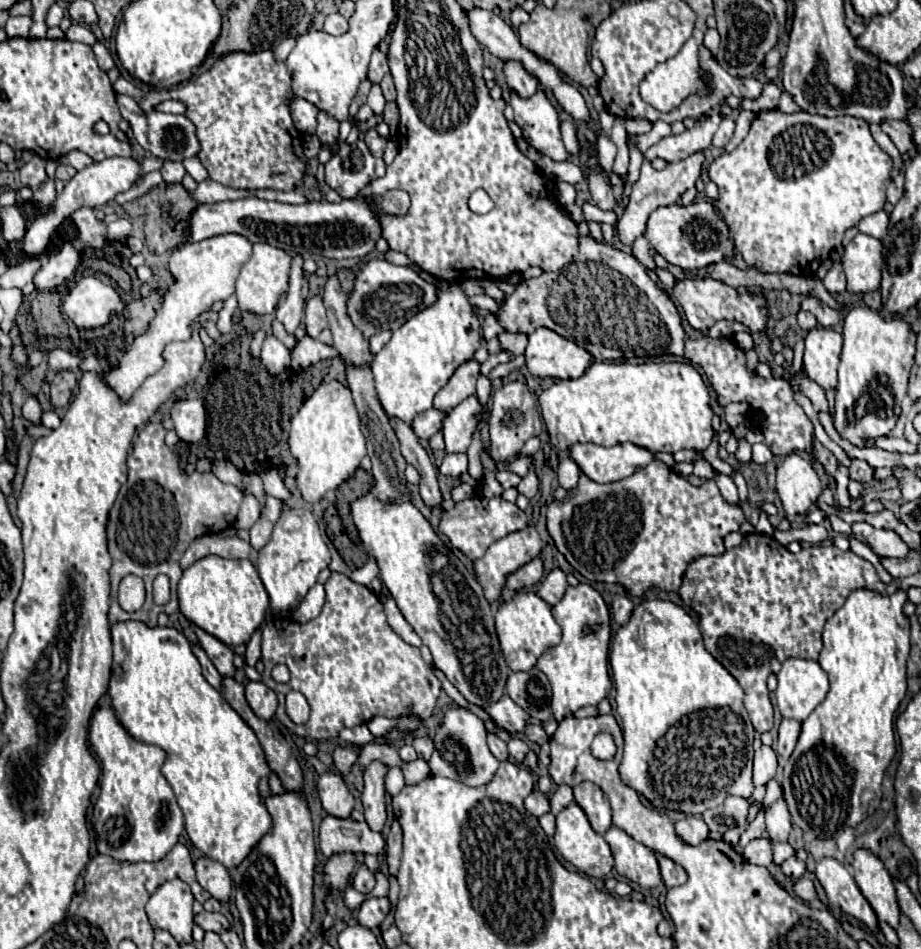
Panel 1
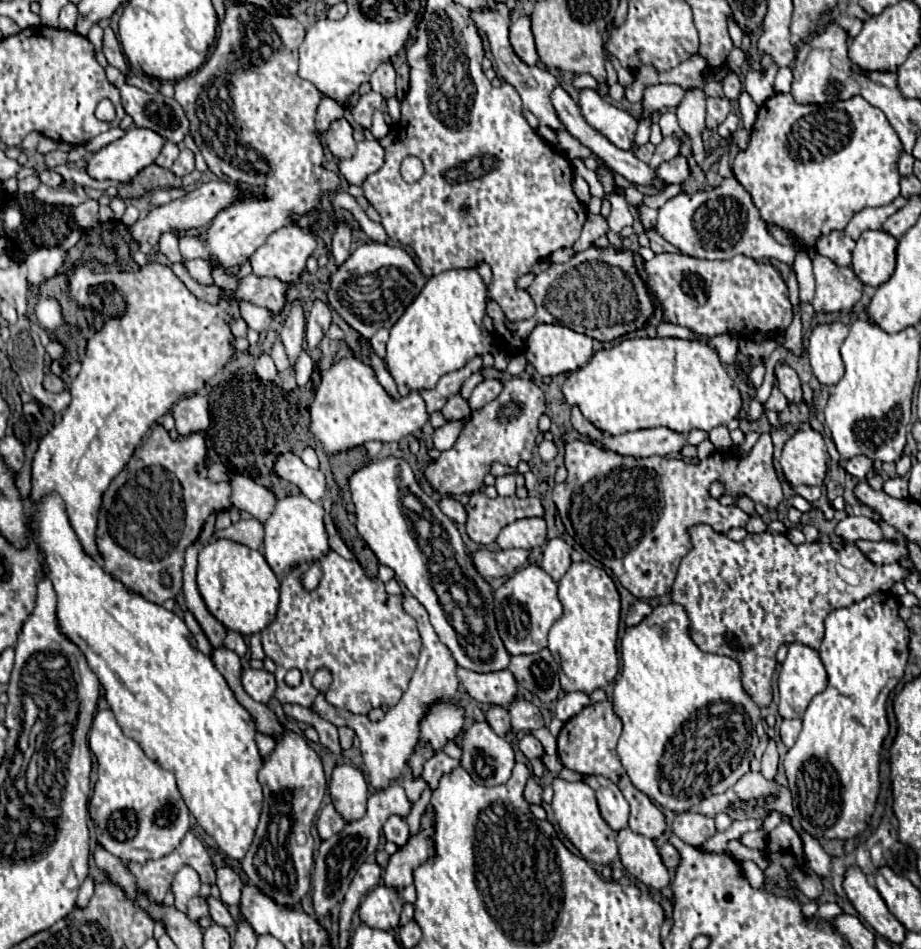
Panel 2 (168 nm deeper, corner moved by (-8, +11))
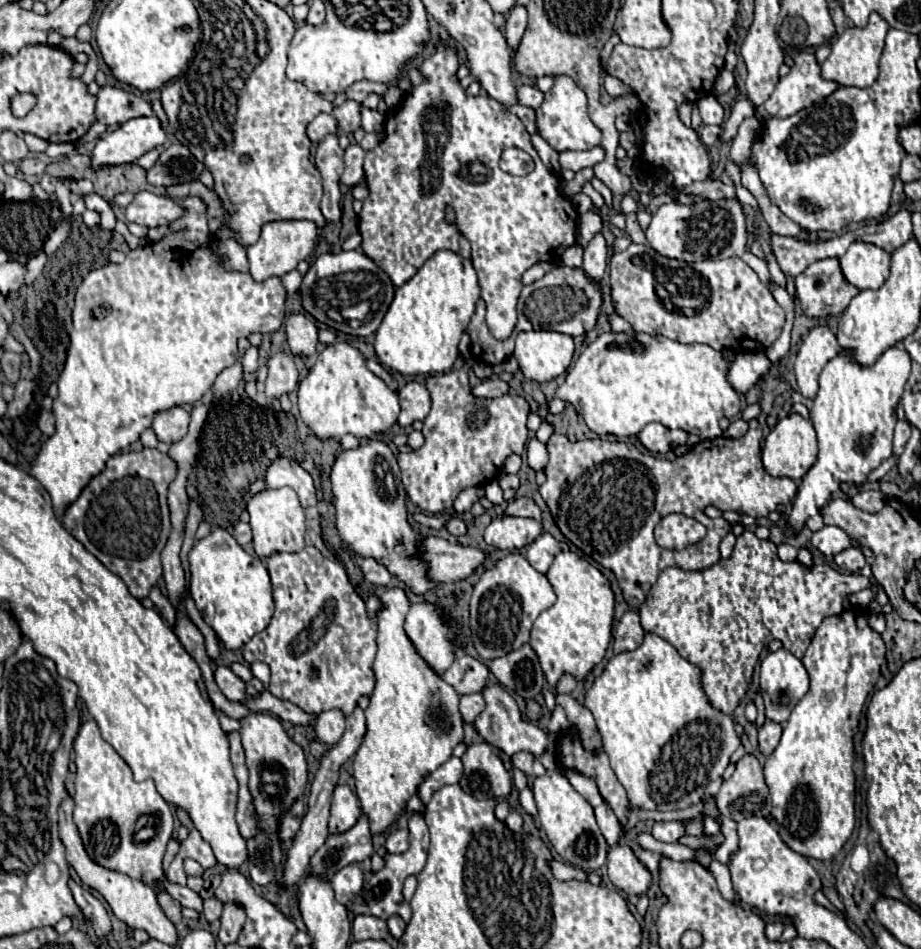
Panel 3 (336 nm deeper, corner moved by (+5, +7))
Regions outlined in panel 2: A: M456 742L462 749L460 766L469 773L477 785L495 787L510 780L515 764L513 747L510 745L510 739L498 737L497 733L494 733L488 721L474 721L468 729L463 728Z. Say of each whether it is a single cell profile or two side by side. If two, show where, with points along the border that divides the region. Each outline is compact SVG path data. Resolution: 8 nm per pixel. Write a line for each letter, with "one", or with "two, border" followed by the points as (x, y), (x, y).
A: one

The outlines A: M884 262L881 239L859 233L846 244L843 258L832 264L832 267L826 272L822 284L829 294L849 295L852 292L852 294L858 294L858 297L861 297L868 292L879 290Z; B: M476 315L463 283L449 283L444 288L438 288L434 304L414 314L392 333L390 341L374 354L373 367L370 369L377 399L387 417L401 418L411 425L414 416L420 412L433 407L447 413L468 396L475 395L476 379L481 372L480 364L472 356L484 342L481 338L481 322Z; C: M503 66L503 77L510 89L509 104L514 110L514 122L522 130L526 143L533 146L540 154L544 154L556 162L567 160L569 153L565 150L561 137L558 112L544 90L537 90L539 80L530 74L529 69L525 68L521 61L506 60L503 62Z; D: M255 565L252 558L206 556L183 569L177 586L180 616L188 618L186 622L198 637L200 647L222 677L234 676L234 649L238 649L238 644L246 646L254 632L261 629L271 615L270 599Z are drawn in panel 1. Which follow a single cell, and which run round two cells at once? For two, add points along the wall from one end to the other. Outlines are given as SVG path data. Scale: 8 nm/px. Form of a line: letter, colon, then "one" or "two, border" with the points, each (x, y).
A: two, border (841, 261), (846, 281), (846, 293)
B: two, border (471, 359), (462, 363), (433, 396), (433, 406)
C: two, border (510, 90), (512, 89), (522, 96), (532, 95), (537, 90)
D: two, border (188, 623), (193, 622), (234, 648)

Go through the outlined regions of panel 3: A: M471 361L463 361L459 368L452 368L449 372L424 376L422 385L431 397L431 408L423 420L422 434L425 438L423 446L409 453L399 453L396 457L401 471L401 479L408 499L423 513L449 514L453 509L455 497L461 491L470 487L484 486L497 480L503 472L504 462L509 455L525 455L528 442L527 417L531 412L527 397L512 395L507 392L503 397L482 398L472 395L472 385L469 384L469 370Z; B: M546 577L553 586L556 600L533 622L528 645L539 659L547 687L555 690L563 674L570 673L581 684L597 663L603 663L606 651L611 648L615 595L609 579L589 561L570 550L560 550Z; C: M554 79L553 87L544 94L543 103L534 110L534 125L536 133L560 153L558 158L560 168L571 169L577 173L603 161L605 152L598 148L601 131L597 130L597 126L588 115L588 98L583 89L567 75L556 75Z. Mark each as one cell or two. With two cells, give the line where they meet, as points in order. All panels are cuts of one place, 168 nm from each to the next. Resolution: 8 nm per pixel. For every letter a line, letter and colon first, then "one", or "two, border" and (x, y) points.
A: one
B: one
C: two, border (597, 148), (593, 147), (584, 150), (570, 149), (564, 150), (560, 154)

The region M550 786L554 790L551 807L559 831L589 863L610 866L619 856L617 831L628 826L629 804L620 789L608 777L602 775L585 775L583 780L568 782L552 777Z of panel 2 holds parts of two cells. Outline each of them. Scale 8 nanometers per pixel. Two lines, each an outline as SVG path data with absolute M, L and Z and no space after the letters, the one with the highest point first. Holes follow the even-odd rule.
M585 775L583 783L594 791L600 814L613 831L628 826L629 804L618 786L602 775Z
M552 777L551 780L554 780L549 783L554 790L551 807L559 825L559 831L576 847L585 861L596 863L596 865L610 866L619 856L617 831L613 831L604 821L592 788L583 783L583 780L568 782L557 777Z

